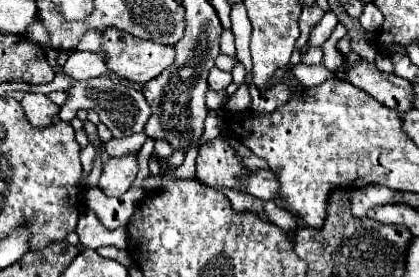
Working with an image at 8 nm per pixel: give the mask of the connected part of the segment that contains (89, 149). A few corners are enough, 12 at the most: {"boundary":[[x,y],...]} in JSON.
{"boundary":[[94,144],[82,150],[82,166],[84,166],[82,184],[86,174],[92,168],[92,158],[96,154]]}

